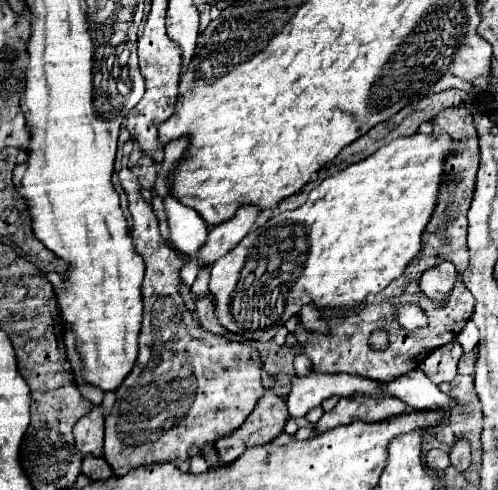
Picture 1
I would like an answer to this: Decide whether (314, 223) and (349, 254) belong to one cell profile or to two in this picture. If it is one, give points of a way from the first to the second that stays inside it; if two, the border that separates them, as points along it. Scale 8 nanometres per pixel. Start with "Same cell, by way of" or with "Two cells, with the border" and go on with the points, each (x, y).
Same cell, by way of (346, 224)

